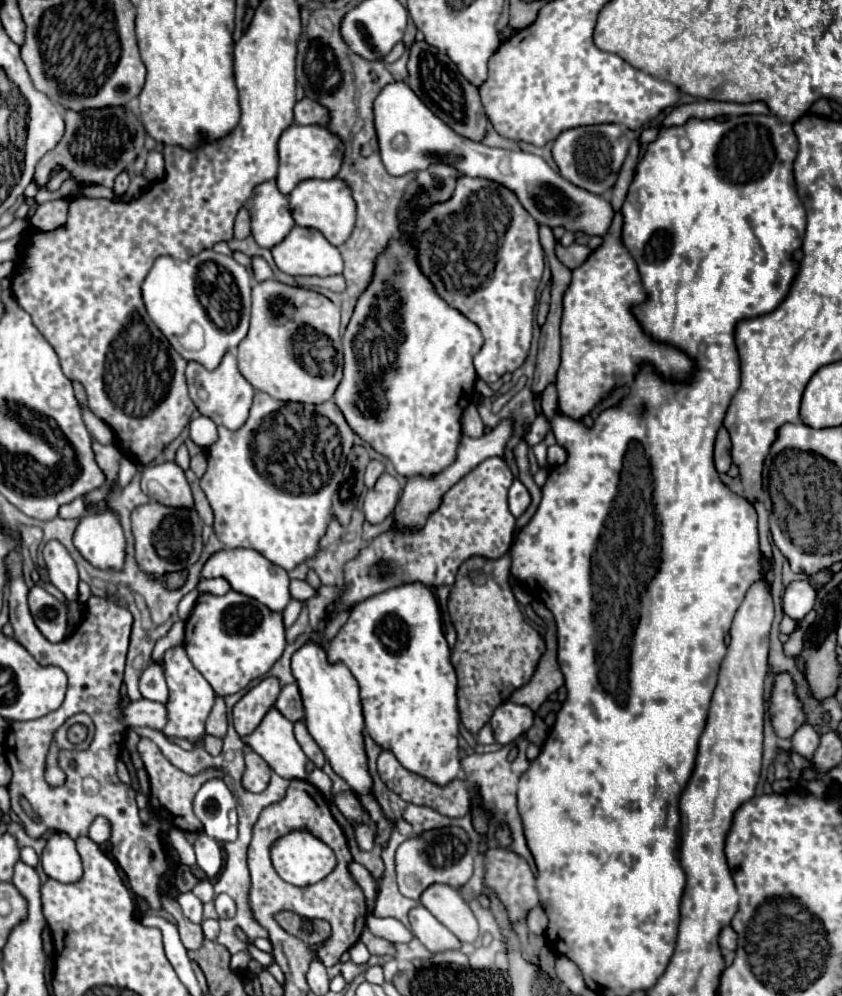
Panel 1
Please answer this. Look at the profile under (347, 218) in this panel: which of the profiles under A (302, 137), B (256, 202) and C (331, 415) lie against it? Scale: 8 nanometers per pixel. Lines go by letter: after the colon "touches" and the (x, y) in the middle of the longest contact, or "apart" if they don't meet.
A: touches (310, 178)
B: touches (290, 210)
C: apart

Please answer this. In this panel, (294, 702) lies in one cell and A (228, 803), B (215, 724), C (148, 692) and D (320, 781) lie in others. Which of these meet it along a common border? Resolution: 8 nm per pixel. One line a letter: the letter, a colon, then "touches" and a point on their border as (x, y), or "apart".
A: apart
B: apart
C: apart
D: apart

